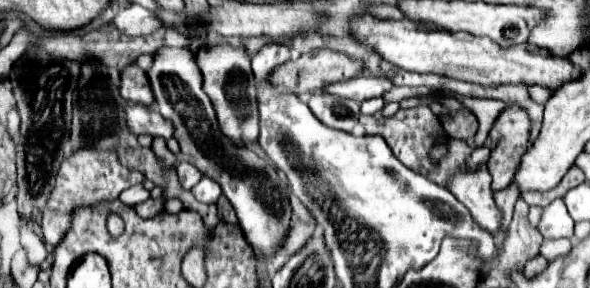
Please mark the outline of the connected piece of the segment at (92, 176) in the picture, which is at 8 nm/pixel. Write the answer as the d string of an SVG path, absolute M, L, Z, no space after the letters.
M78 148L70 156L62 160L58 170L56 186L48 198L44 216L42 216L42 234L46 244L56 246L70 226L70 212L78 204L94 204L100 200L116 200L120 192L126 188L144 182L144 174L136 170L128 170L118 162L118 152L110 150L94 150L94 148Z

